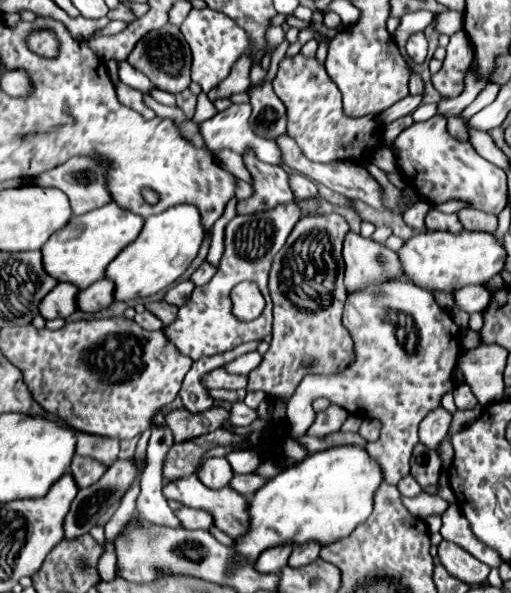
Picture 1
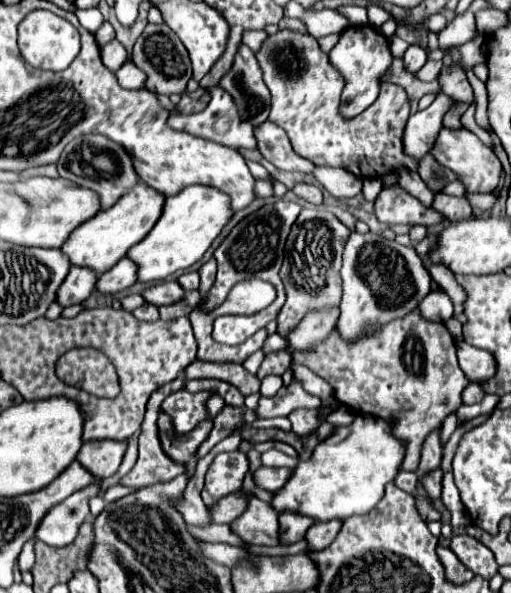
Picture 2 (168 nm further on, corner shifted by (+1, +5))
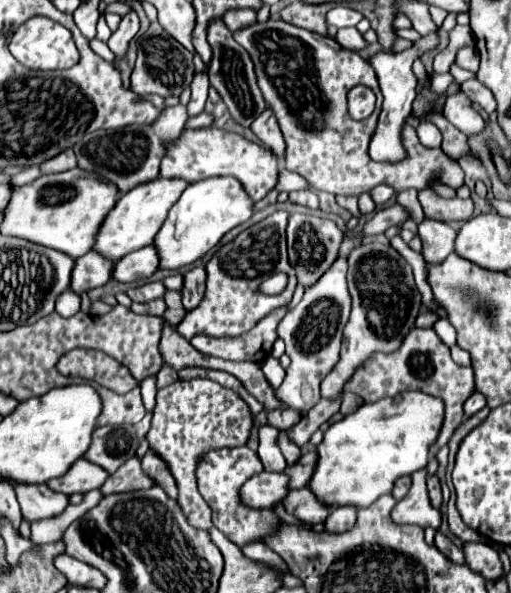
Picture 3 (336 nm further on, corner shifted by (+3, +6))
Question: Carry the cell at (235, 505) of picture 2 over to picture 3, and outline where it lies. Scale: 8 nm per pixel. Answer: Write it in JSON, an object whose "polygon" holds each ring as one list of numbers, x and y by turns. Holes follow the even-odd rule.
{"polygon":[[259,473,257,477,251,477,241,491,241,499,245,505,263,509,273,507,275,503,281,503,283,497,289,493,289,477,285,473]]}

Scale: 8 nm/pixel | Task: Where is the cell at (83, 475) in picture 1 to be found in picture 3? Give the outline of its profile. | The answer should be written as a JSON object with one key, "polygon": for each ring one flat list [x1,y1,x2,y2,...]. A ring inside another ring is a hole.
{"polygon":[[105,425,97,427,93,433,93,445,85,459,103,467,109,473,115,473,127,459,135,455,139,439,133,425]]}

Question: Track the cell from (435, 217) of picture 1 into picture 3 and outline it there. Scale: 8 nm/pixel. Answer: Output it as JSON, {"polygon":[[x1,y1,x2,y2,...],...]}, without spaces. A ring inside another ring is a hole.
{"polygon":[[389,205,385,209,379,209,365,225,363,225,363,233,361,237,371,237,371,235,379,235,383,233,387,227,397,225,401,221,409,219,409,215,405,213,405,209,401,205]]}

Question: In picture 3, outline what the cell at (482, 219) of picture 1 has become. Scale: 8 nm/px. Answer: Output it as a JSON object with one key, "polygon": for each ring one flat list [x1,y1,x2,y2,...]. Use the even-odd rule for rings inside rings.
{"polygon":[[433,189,419,191,419,203,423,207,425,217,437,221,467,221,473,215,473,201,471,199,443,199]]}

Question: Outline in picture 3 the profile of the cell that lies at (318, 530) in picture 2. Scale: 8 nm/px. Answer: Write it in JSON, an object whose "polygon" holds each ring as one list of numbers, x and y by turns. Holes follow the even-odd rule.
{"polygon":[[343,505,343,507,335,507,331,513,329,513,329,517,327,517,327,521,325,521,325,529,327,531,347,531,347,529,351,529,353,525,355,525,355,521,357,521,357,507,353,507,353,505]]}

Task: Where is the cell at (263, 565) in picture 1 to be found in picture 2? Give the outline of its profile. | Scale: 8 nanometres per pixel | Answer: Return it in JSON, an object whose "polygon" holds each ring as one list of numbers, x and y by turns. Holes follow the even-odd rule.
{"polygon":[[279,514,279,542,291,546,305,538,305,532,313,526,309,518,299,518,299,514]]}

